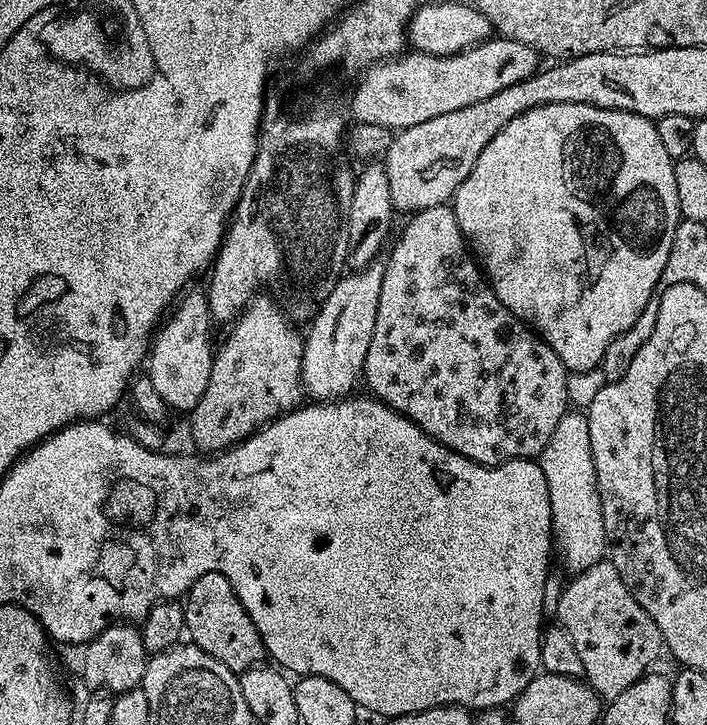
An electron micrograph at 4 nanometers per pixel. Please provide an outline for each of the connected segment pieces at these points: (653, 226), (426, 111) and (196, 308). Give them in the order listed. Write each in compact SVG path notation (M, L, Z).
M547 104L526 110L526 114L518 114L518 118L506 122L506 126L502 126L502 130L490 138L490 146L478 154L474 170L470 170L466 182L458 186L450 207L456 211L464 239L502 306L550 345L569 373L599 368L602 354L606 354L606 346L610 346L618 334L630 330L630 326L638 322L638 314L646 310L646 302L654 299L661 287L662 270L666 270L666 258L670 258L674 230L682 219L678 206L678 186L674 186L674 162L662 147L655 123L633 112L599 108L593 104Z
M489 38L475 44L473 48L449 56L408 50L401 55L393 56L391 60L382 60L374 67L368 68L355 81L357 84L352 92L352 120L376 130L399 130L418 126L418 122L438 118L438 114L450 114L450 110L462 110L462 106L482 102L482 98L490 98L490 94L498 94L498 90L506 90L506 86L514 86L530 78L538 70L536 60L538 61L538 54L530 46L517 40L503 38Z
M187 291L177 301L169 316L156 330L146 358L146 373L152 380L152 385L157 392L157 399L171 411L180 410L184 414L191 412L194 406L198 404L199 399L202 398L202 394L205 393L206 386L209 385L214 355L214 346L210 344L210 328L213 328L214 321L209 314L207 295L203 291L192 291Z

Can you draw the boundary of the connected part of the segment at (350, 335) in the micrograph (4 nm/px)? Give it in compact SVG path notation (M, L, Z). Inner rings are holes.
M373 262L364 269L357 269L343 275L335 284L334 290L316 309L306 328L304 336L304 354L302 356L302 374L300 382L304 391L313 401L335 402L347 397L353 391L352 387L361 383L366 362L366 350L370 350L370 338L374 338L374 318L378 316L378 294L382 290L384 264Z

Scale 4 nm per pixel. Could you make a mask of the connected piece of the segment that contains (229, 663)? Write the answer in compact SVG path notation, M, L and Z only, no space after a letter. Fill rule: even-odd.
M221 572L202 574L202 578L190 586L182 605L187 639L206 650L210 658L218 658L218 662L237 674L265 659L264 643L250 614L242 606L238 594L234 594L234 586L230 586Z

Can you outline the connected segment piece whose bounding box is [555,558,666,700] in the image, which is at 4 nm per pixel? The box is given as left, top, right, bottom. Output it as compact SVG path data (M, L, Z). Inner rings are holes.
M609 559L600 560L594 566L577 573L572 580L565 585L555 617L557 623L570 634L574 646L577 647L585 681L595 689L601 699L609 700L617 697L626 687L633 685L638 678L647 675L647 672L656 666L655 663L666 652L664 639L661 630L630 594L629 588L622 582L621 575Z

